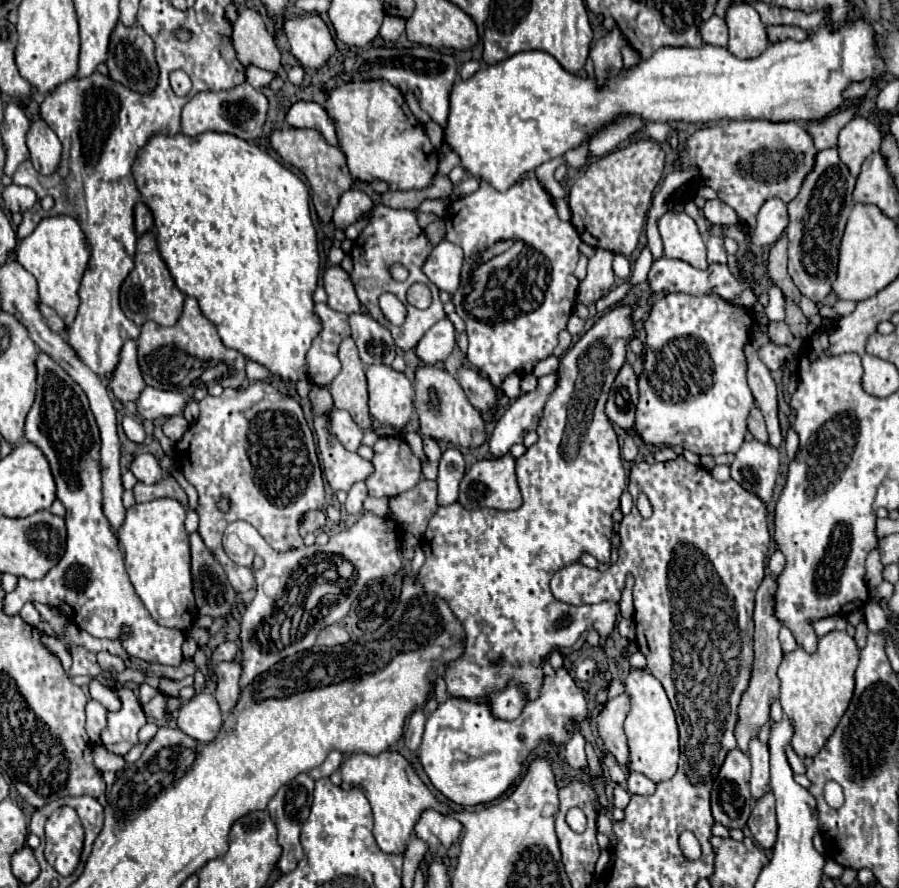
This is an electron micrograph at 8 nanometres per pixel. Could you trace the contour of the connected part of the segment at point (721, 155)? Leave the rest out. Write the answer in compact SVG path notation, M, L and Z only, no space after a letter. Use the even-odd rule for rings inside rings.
M728 120L706 126L696 130L688 138L686 150L680 152L680 166L688 168L690 164L698 164L700 176L676 190L674 196L688 200L694 196L696 184L706 184L718 192L722 202L734 208L740 222L754 226L764 200L792 200L798 194L804 176L814 166L814 154L816 148L810 134L796 122L766 124L766 120Z

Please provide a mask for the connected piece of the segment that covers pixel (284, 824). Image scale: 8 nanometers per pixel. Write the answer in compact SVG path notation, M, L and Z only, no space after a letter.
M298 774L290 784L284 784L268 804L268 812L270 812L270 816L278 828L278 844L282 846L282 858L278 862L278 868L282 872L294 870L298 860L302 858L302 846L300 846L298 836L302 830L302 824L306 822L306 818L310 814L312 794L314 794L314 780L308 774Z

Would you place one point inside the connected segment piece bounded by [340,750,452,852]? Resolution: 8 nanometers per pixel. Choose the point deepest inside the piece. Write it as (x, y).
(397, 796)

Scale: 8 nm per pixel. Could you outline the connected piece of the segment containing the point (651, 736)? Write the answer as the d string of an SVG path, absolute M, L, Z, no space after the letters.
M632 670L626 678L626 692L630 696L632 708L624 722L624 732L628 738L630 760L626 764L628 772L640 772L652 782L666 782L676 774L678 766L678 726L670 700L662 684L646 670Z

